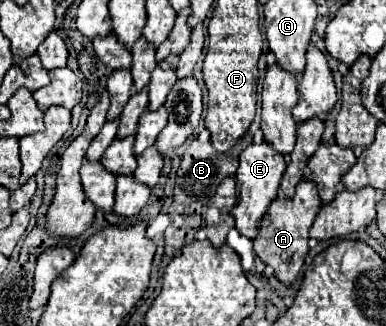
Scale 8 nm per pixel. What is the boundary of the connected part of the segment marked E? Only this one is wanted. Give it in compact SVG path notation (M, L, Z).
M251 143L241 155L239 155L239 167L235 173L235 181L237 181L237 189L239 189L239 199L231 209L231 215L235 219L235 229L247 237L247 239L255 239L257 229L261 219L267 215L269 203L279 195L279 183L281 177L285 173L285 159L273 151L273 147L269 143Z

